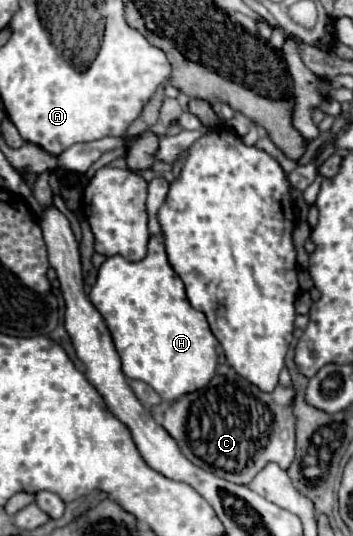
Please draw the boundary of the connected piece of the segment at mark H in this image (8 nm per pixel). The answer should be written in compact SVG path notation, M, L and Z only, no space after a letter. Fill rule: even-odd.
M162 236L150 238L148 254L140 262L128 262L120 256L106 258L106 262L98 270L96 284L92 286L88 298L104 318L120 356L122 372L130 380L146 382L164 400L176 400L184 394L190 394L192 390L200 390L200 386L206 386L212 380L218 364L218 340L214 338L206 316L200 310L192 308L192 304L188 302L180 276L168 266Z

